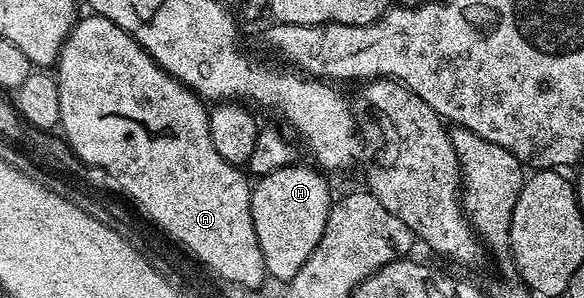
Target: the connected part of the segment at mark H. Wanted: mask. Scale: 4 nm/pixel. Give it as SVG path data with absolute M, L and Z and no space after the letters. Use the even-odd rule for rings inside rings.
M296 162L286 164L284 168L274 168L269 174L258 177L251 189L253 230L257 230L257 242L261 242L265 266L269 266L279 276L290 276L302 263L303 256L313 254L317 242L321 242L321 234L325 234L325 222L331 213L333 195L331 196L331 188L327 185L328 177L318 167L310 167L306 168L303 162Z

